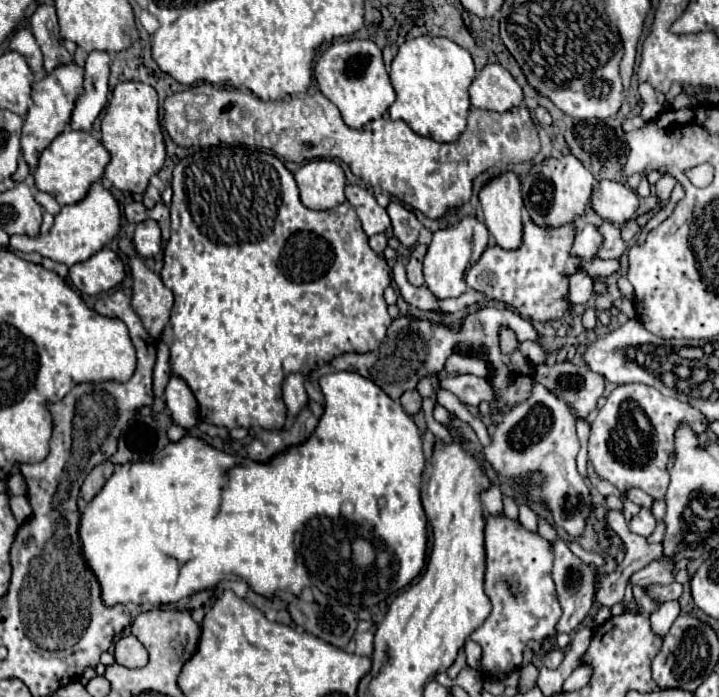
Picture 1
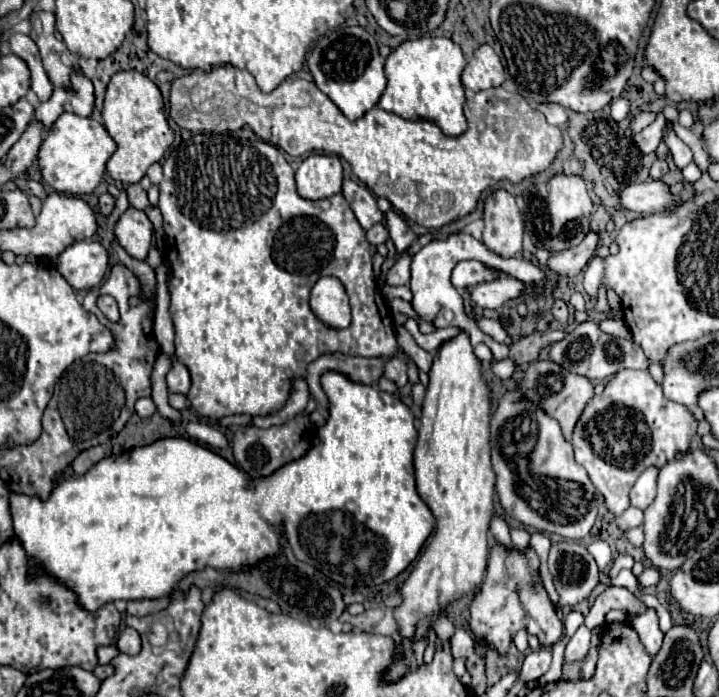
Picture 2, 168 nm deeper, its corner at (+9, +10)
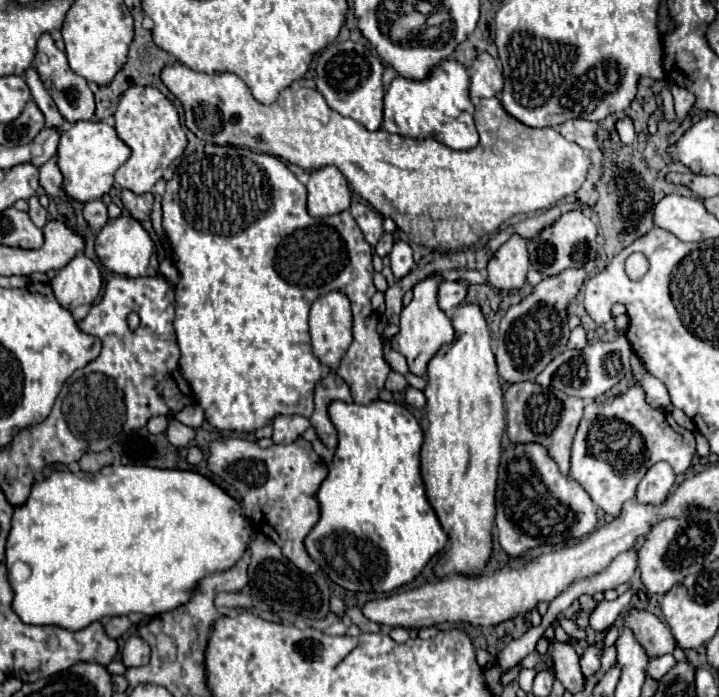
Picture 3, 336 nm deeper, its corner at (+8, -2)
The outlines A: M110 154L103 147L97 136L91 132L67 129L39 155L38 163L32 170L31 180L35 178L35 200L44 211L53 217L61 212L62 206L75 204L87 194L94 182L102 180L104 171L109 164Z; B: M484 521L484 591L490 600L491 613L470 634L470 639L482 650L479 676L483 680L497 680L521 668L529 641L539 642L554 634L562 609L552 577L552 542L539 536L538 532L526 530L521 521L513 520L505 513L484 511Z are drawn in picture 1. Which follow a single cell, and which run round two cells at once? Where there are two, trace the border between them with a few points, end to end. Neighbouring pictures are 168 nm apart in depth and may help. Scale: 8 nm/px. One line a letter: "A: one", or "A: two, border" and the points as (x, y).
A: two, border (35, 191), (48, 193), (61, 207)
B: one

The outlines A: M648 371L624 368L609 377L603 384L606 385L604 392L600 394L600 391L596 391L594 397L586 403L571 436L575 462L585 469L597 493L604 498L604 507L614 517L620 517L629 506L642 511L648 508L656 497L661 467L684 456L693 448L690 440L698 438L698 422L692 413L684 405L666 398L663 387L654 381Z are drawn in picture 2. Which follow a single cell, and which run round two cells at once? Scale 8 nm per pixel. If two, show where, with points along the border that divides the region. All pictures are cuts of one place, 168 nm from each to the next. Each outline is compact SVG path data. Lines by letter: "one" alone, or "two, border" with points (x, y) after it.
A: two, border (660, 467), (656, 464), (649, 465), (635, 480), (628, 495), (631, 505)

